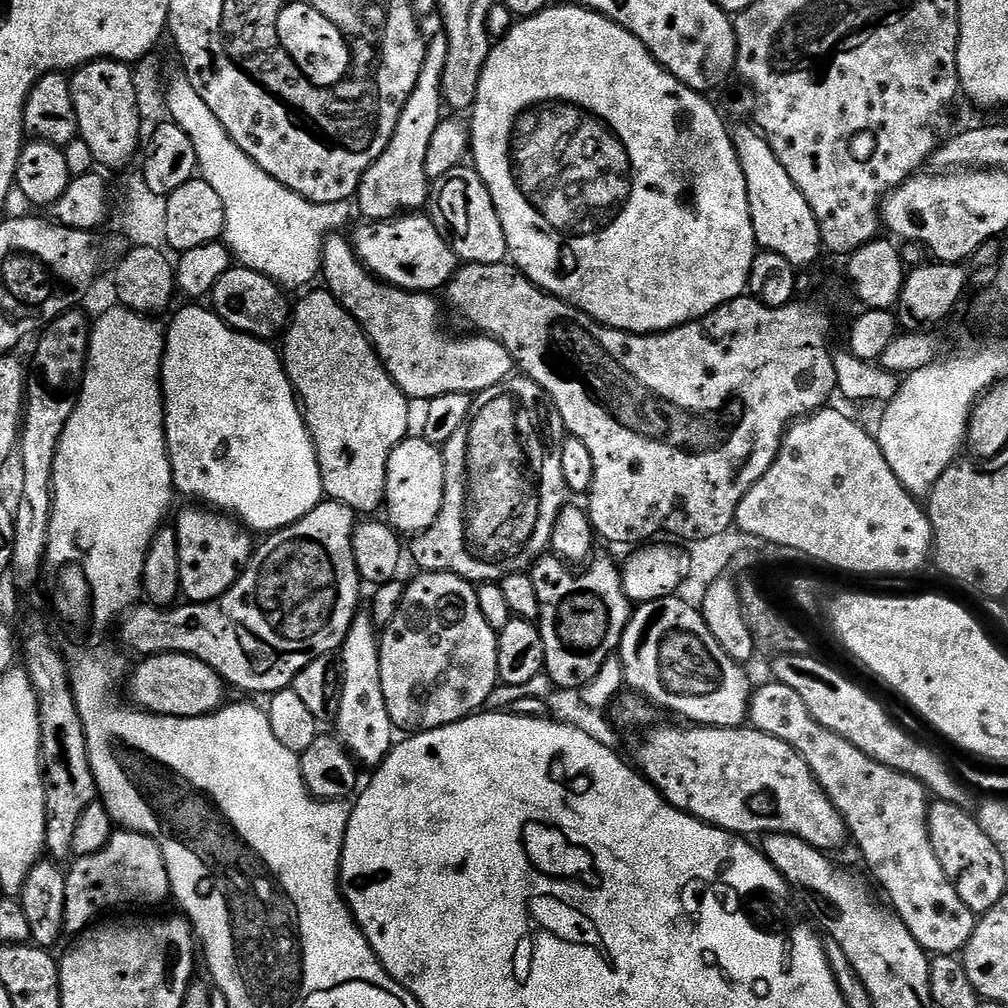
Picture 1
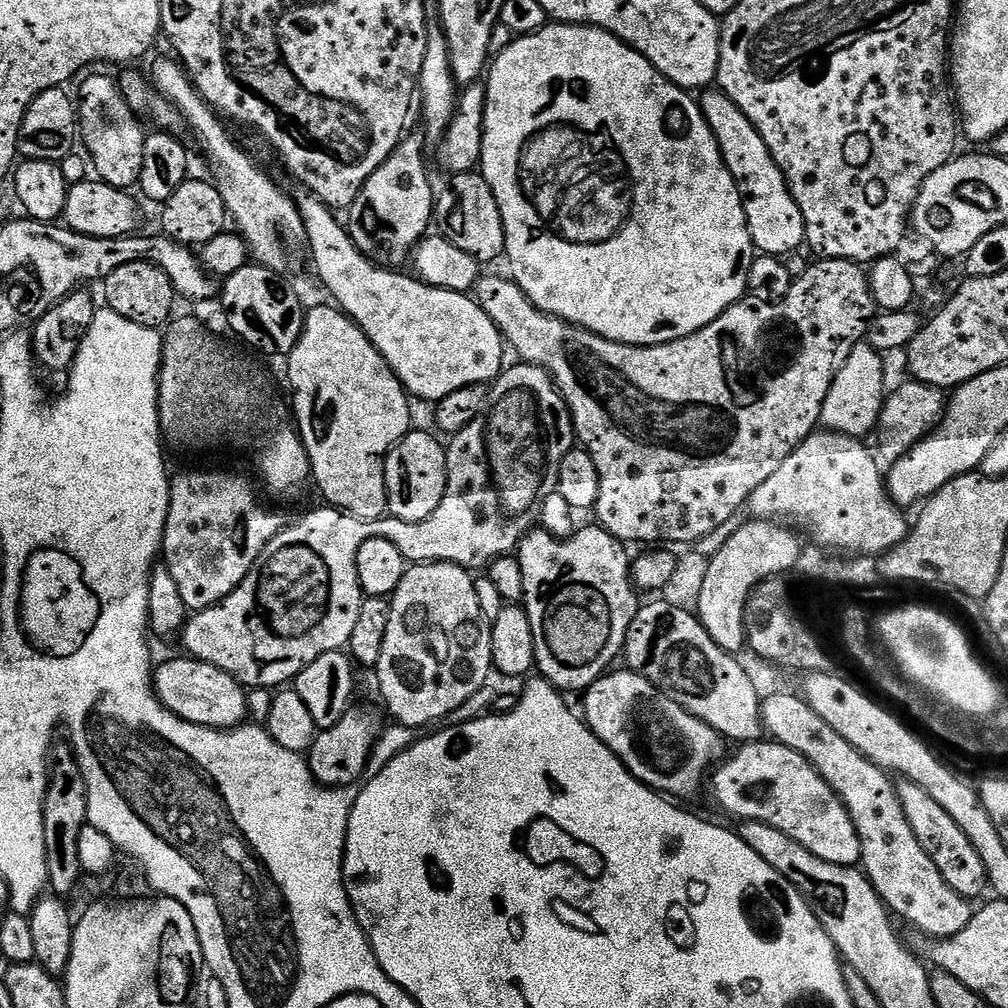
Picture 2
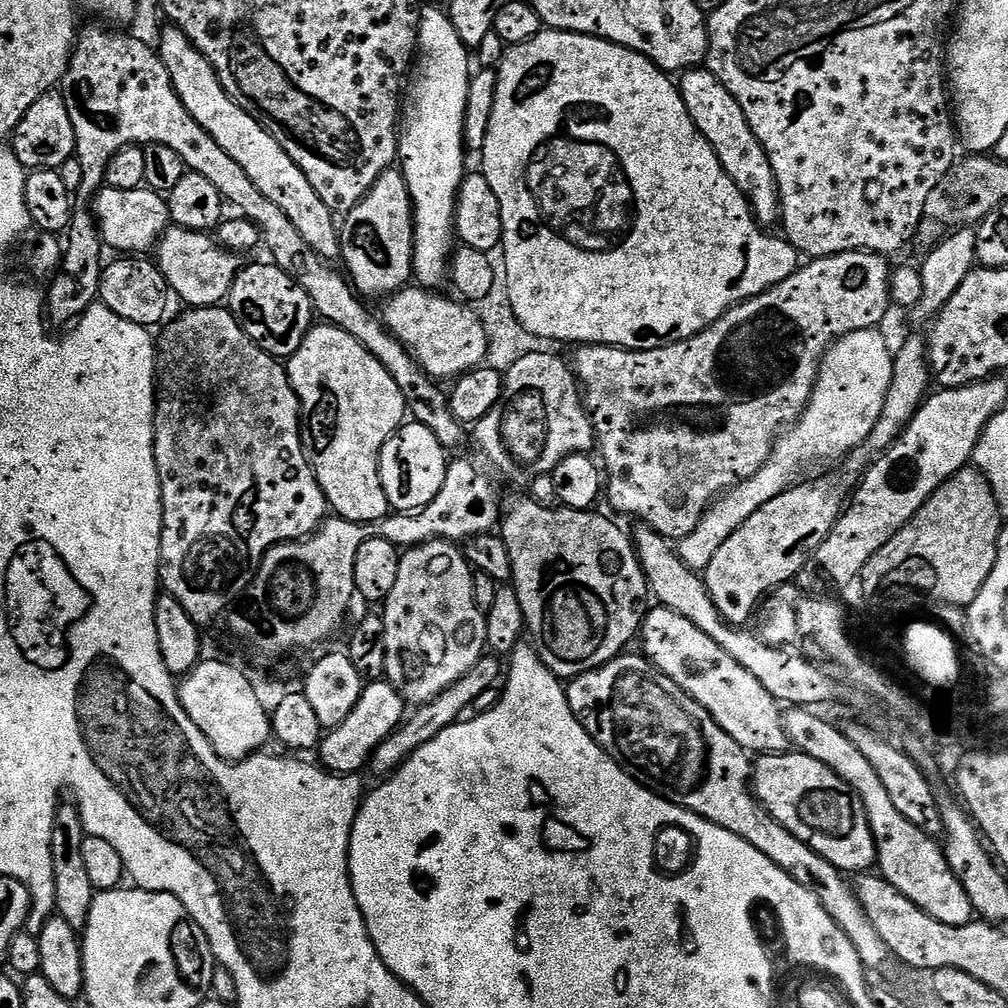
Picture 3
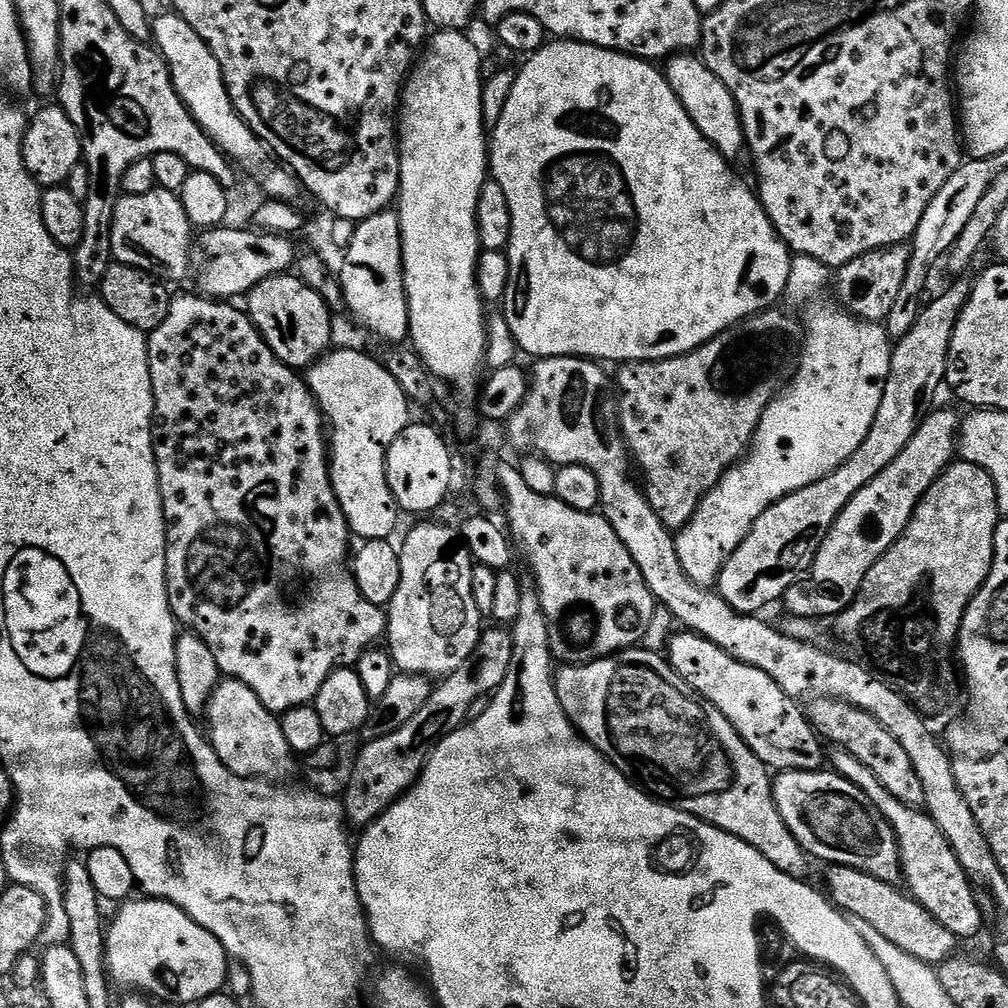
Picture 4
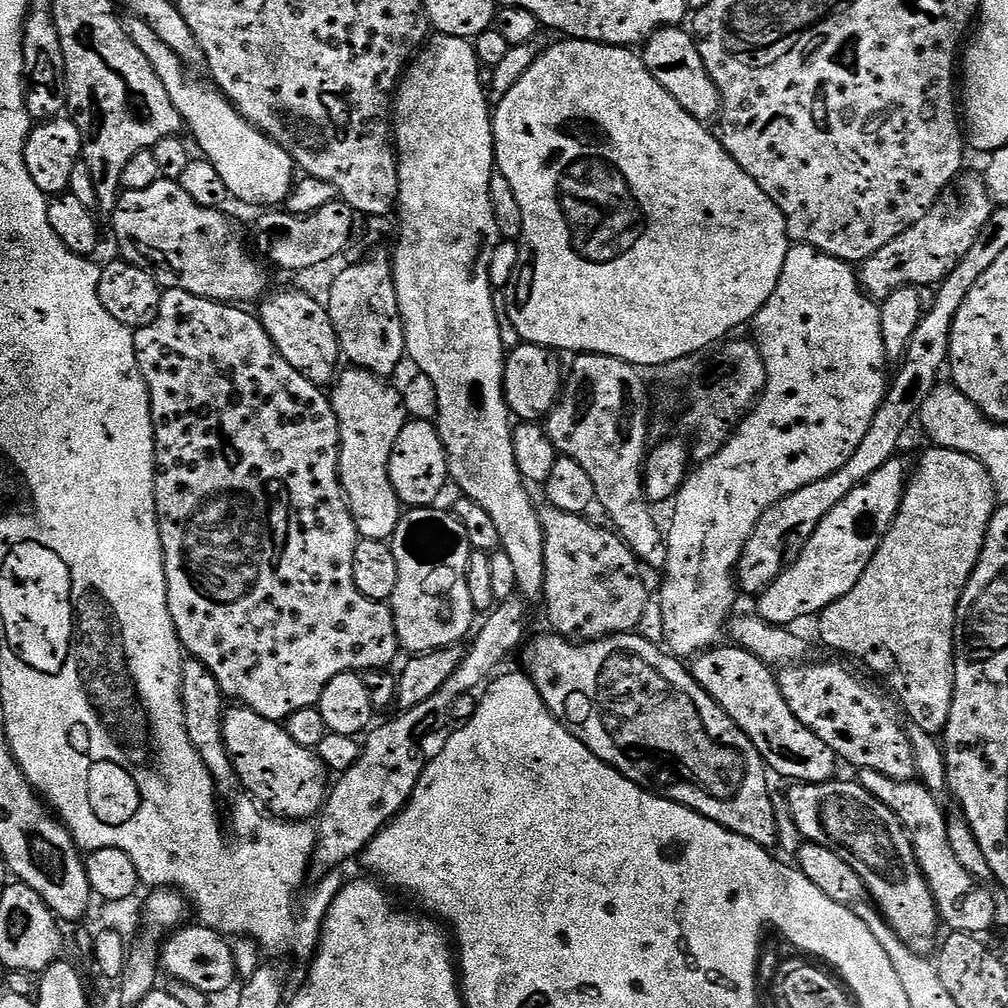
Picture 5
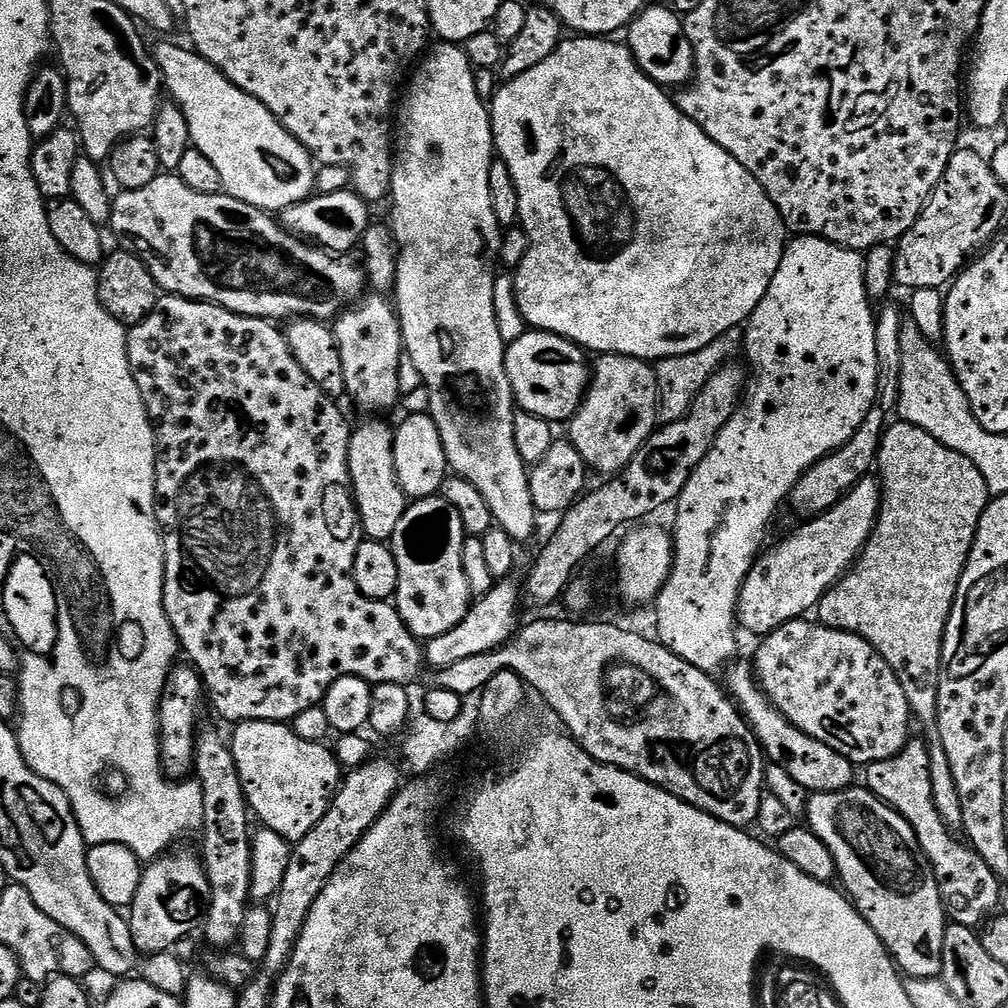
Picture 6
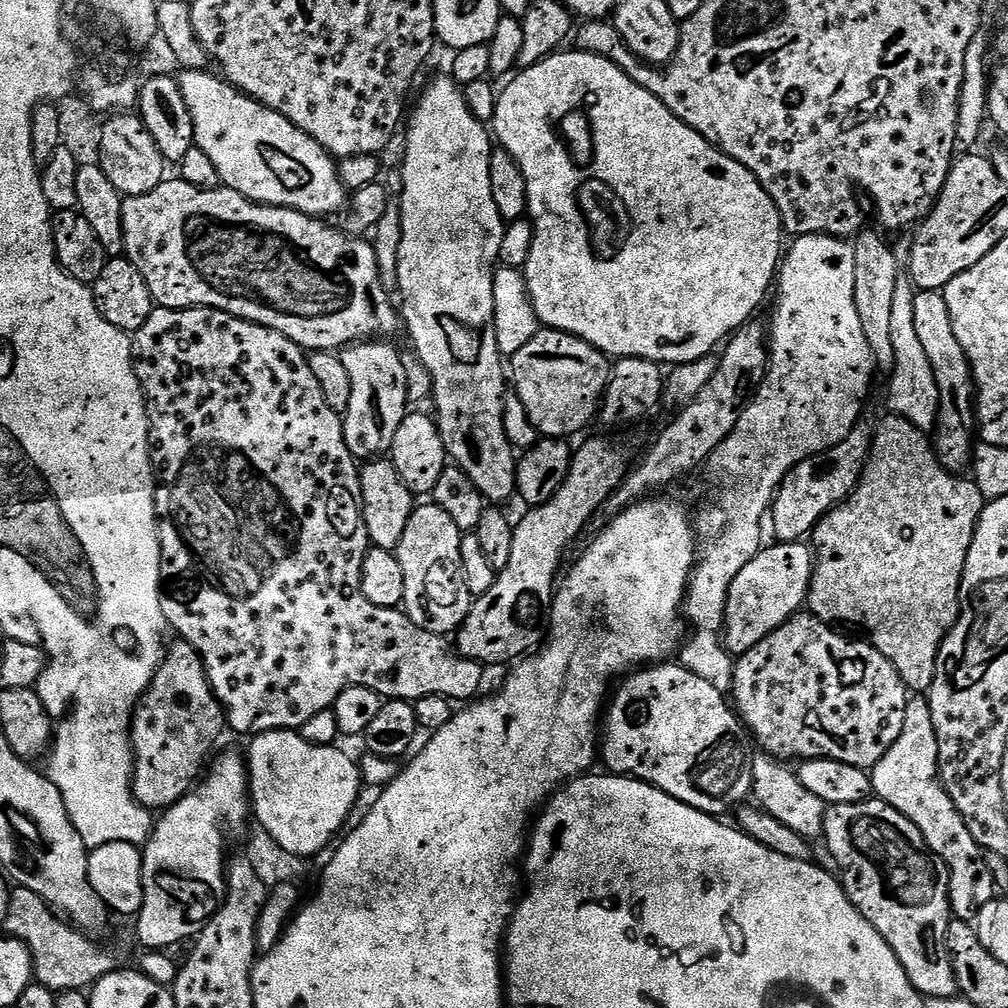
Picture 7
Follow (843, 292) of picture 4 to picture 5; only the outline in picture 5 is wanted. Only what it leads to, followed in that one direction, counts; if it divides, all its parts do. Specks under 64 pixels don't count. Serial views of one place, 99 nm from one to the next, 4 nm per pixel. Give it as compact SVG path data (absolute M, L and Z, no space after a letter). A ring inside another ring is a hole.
M979 175L966 176L959 181L960 197L957 200L937 202L920 221L910 226L910 230L898 234L894 242L886 242L882 250L859 265L858 279L865 296L881 302L900 288L939 285L956 269L958 262L966 258L966 250L974 246L974 238L982 234L982 226L986 226L994 211L983 179Z

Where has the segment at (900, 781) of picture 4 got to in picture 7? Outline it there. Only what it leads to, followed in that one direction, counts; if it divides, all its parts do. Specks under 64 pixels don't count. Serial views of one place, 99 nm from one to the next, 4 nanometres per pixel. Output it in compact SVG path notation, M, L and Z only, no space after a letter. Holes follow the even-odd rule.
M797 614L778 626L754 650L735 657L730 700L751 739L781 762L837 760L870 770L898 742L910 689L894 666L870 642L851 640L811 614Z

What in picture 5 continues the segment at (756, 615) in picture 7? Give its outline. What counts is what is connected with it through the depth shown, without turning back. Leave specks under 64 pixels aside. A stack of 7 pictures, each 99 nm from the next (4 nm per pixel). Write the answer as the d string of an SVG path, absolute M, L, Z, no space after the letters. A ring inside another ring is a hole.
M893 458L887 460L865 484L858 485L854 491L846 494L846 498L838 502L838 506L834 506L834 510L830 510L826 518L822 518L818 530L814 530L810 542L806 542L806 546L800 551L800 557L789 564L784 573L768 585L765 592L759 593L758 615L768 624L792 626L795 625L795 620L804 620L807 616L815 617L826 606L838 602L838 598L850 594L850 590L858 586L858 578L862 578L870 558L874 558L878 546L892 528L892 519L898 514L904 497L905 483L906 468L904 472L904 464L900 458Z

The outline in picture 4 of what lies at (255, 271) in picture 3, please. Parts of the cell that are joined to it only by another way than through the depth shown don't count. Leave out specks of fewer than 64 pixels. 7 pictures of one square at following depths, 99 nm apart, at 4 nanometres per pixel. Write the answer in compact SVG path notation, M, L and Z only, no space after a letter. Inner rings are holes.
M281 274L271 276L265 280L259 280L246 294L246 311L248 317L254 322L254 326L262 334L262 338L274 350L274 354L287 368L304 370L309 367L321 354L329 351L332 340L332 316L333 309L310 286L306 286L303 280L295 274Z

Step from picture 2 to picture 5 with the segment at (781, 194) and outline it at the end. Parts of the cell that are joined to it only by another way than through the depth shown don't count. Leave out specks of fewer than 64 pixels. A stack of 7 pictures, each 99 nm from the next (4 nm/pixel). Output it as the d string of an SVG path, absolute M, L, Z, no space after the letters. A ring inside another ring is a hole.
M684 26L659 28L643 45L642 59L658 86L665 88L668 95L676 99L676 104L692 115L693 120L715 121L720 111L720 91L706 70L706 62L702 62L695 35L686 29Z

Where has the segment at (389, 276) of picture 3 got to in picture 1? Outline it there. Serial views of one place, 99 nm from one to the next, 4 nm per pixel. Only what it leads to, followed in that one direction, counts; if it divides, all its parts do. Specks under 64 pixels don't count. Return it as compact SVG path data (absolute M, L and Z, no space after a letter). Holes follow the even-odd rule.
M437 34L428 40L428 53L426 62L422 62L422 74L418 74L418 86L414 86L414 94L410 94L386 150L362 178L358 201L360 200L360 212L364 215L361 217L365 221L395 220L401 214L423 209L420 207L429 203L430 181L426 174L426 150L430 150L430 138L434 138L434 130L438 130L442 119L440 83L442 70L446 66L447 49L448 37L443 34Z

